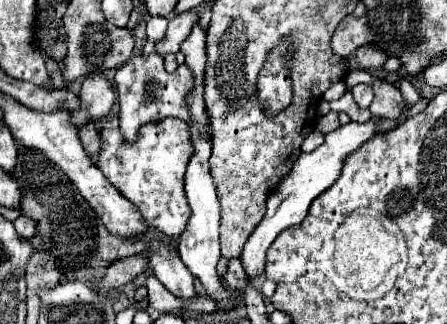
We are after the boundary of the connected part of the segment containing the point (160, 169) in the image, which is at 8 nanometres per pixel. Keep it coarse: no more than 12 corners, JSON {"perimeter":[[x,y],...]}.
{"perimeter":[[166,118],[122,142],[102,124],[96,166],[150,228],[188,222],[186,122]]}

